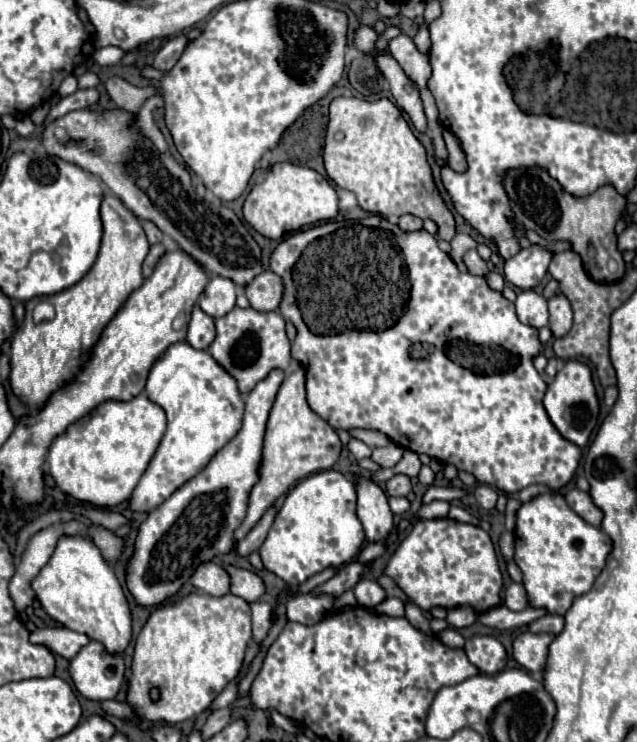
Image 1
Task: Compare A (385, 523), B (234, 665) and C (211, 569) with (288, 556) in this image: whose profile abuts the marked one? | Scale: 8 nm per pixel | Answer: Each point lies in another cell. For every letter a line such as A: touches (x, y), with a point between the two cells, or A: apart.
A: touches (355, 508)
B: apart
C: apart

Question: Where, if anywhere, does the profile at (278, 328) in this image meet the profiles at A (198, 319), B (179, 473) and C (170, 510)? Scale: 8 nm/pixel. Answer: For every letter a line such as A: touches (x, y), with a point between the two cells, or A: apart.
A: touches (215, 334)
B: touches (226, 372)
C: touches (264, 378)

